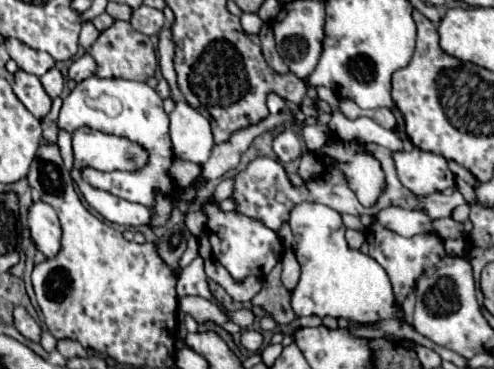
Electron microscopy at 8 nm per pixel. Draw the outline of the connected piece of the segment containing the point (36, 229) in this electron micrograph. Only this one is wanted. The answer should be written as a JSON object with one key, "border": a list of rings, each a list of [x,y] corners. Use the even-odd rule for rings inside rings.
{"border":[[[34,201],[28,209],[28,227],[32,241],[46,255],[54,257],[60,249],[60,221],[50,205],[44,201]]]}

